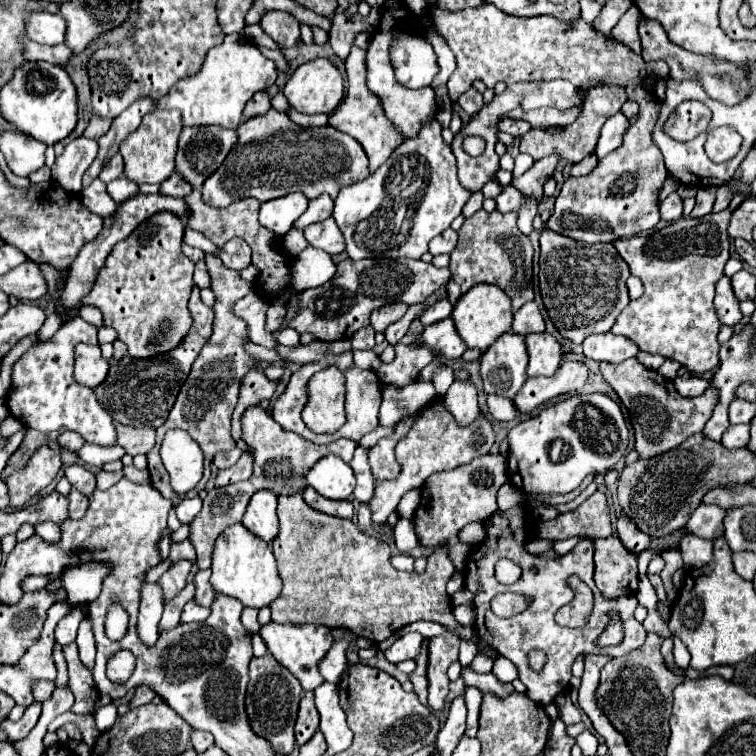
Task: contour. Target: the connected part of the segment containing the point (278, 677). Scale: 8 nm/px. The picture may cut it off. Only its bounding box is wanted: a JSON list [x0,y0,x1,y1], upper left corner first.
[246,656,300,754]

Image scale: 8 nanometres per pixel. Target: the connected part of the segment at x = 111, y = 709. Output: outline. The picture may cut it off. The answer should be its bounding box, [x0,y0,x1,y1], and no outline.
[96,702,116,732]

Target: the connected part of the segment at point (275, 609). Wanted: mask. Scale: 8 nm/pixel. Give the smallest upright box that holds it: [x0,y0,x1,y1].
[272,496,500,658]

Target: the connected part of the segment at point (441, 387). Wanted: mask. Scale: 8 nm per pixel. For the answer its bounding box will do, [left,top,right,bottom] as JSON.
[432,366,454,396]

